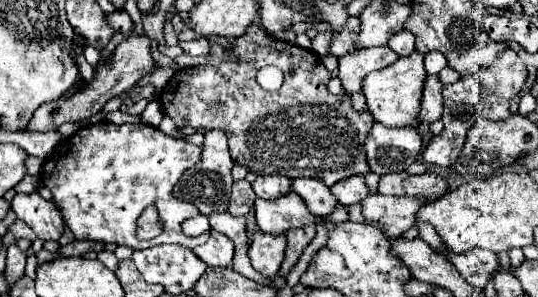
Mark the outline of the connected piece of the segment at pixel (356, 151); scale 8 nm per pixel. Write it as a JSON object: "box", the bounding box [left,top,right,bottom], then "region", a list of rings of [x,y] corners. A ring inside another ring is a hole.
{"box":[159,23,373,187],"region":[[[251,23],[247,31],[233,41],[231,55],[225,53],[219,43],[213,43],[211,53],[207,55],[207,63],[179,69],[165,85],[159,101],[163,113],[169,115],[177,127],[225,131],[233,161],[245,165],[249,171],[255,171],[257,175],[287,175],[291,179],[313,177],[331,187],[345,177],[369,173],[363,143],[373,127],[373,117],[369,117],[365,111],[355,111],[351,107],[349,95],[329,93],[327,73],[329,71],[311,49],[303,49],[299,45],[277,39],[257,23]],[[265,65],[275,65],[285,75],[281,89],[275,93],[261,89],[255,79],[257,71]]]}

